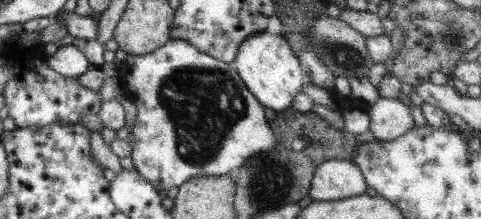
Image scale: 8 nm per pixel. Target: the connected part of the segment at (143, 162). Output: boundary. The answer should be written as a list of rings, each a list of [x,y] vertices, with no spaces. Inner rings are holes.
[[[170,37],[163,46],[152,51],[150,54],[143,55],[127,55],[122,62],[116,62],[116,74],[124,89],[123,96],[129,99],[135,106],[136,114],[134,117],[134,124],[128,133],[128,146],[130,147],[130,156],[134,170],[147,183],[151,183],[158,192],[164,190],[165,192],[175,189],[183,182],[188,181],[189,178],[197,176],[218,176],[218,175],[232,175],[233,169],[240,168],[244,165],[244,161],[253,154],[260,154],[267,151],[274,146],[276,136],[273,135],[272,128],[268,126],[263,114],[264,106],[256,99],[244,86],[243,81],[236,73],[236,69],[227,63],[223,63],[218,59],[213,59],[213,56],[198,50],[192,44],[185,40],[173,39]]]

